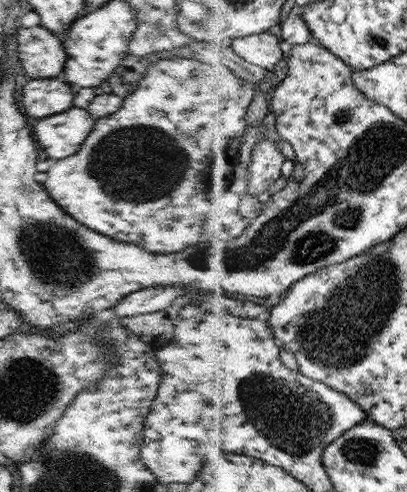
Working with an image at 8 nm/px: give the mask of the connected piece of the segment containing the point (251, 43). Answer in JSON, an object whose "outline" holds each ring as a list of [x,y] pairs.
{"outline":[[[269,32],[236,38],[231,45],[243,58],[270,72],[285,61],[281,40]]]}

